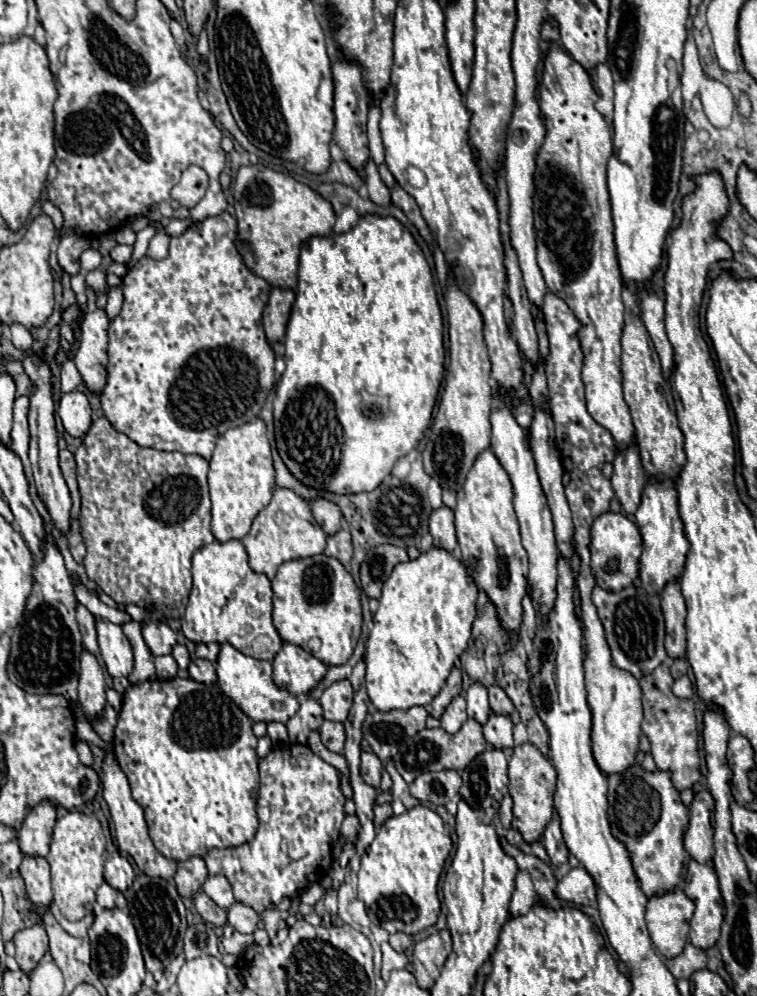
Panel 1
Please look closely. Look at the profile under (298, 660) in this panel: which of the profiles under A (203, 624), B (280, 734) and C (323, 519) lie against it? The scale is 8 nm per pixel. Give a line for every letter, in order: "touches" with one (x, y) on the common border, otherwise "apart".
A: touches (278, 652)
B: apart
C: apart

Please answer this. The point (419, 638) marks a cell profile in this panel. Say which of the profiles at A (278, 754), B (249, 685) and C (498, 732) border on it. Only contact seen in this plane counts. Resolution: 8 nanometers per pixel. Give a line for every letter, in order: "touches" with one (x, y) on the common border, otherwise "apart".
A: apart
B: apart
C: apart

